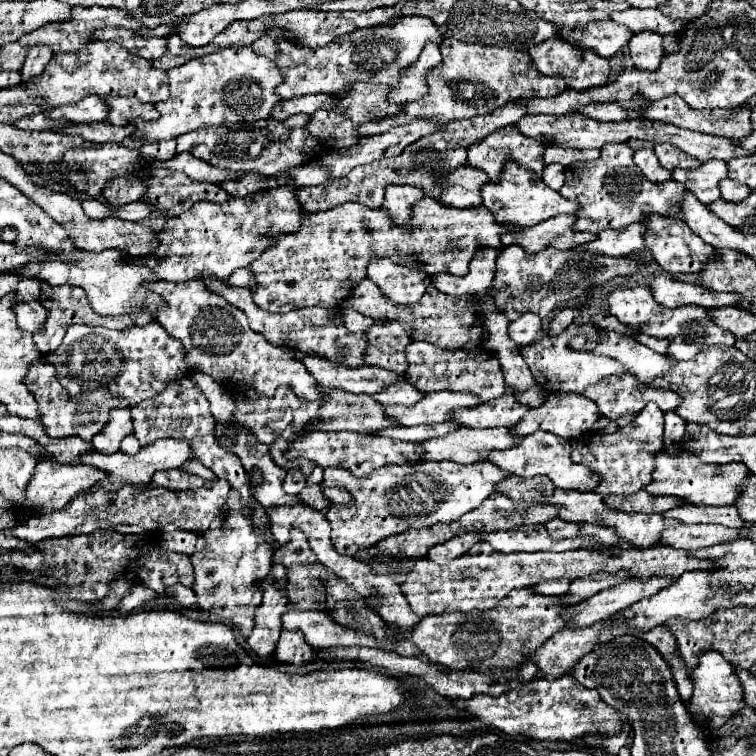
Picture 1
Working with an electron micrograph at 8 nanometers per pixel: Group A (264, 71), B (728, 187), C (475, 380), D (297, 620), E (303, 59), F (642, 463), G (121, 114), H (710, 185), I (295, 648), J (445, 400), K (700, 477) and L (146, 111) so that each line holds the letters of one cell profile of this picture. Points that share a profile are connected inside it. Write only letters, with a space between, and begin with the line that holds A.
A
B
C
D
E
F
G L
H
I
J
K

